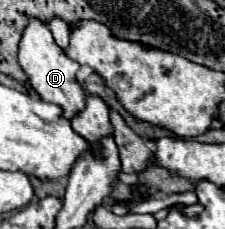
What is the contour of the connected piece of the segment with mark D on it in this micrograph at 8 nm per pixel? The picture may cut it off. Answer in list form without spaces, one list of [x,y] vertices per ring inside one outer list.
[[[28,17],[28,25],[26,25],[22,39],[20,39],[18,61],[20,61],[22,69],[26,71],[30,85],[36,89],[36,93],[44,101],[60,105],[64,109],[64,117],[70,119],[84,107],[84,89],[76,81],[76,71],[80,69],[80,65],[76,61],[72,61],[62,51],[62,47],[56,45],[52,33],[48,31],[48,25],[44,21],[40,21],[38,17]]]

